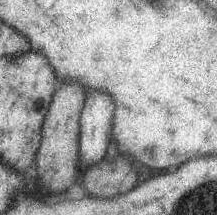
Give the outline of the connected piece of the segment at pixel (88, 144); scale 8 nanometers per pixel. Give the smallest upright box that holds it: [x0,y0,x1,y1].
[77,91,112,165]

